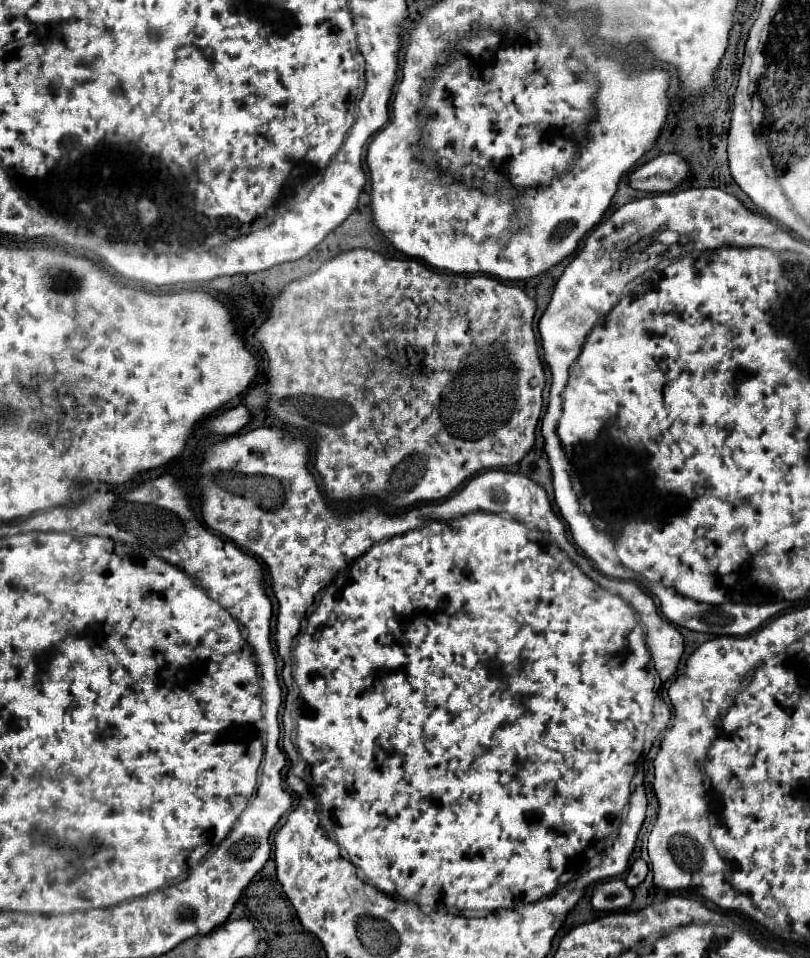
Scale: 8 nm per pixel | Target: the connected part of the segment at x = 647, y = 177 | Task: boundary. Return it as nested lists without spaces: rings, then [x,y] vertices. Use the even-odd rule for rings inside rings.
[[[665,154],[635,168],[629,174],[627,184],[641,192],[671,192],[687,174],[689,166],[681,156]]]

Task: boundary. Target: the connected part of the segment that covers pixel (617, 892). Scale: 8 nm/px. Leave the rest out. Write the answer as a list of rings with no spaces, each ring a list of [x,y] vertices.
[[[613,878],[599,882],[591,892],[591,906],[599,912],[623,910],[631,904],[633,892],[622,879]]]

